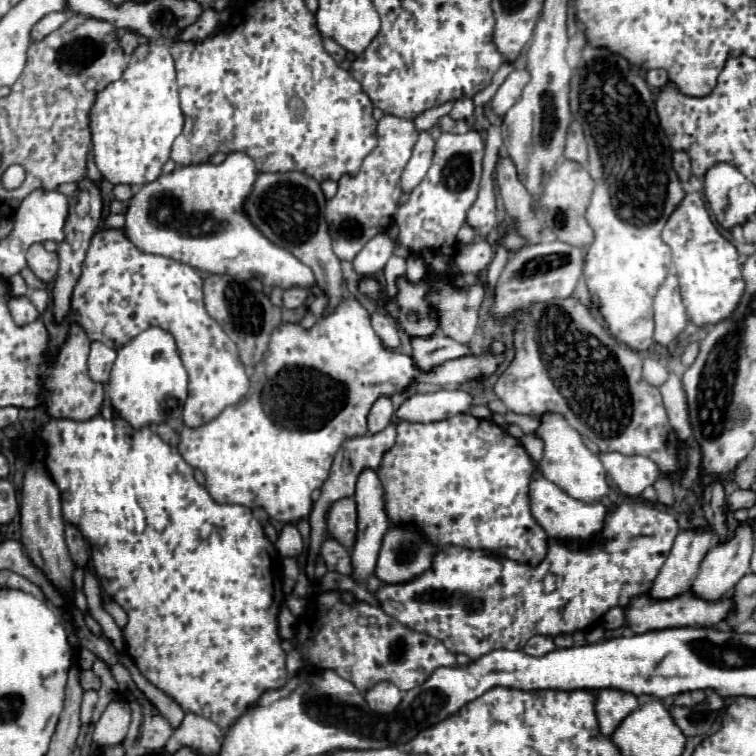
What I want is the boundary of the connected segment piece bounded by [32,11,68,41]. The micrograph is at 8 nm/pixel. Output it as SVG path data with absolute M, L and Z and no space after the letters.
M62 11L50 13L50 15L42 17L42 19L32 27L32 39L34 39L34 41L44 39L44 37L50 35L52 31L56 31L56 29L66 21L66 17L68 17L68 13L62 13Z

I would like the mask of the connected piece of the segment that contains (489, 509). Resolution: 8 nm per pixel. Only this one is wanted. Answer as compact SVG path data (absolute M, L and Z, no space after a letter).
M454 415L438 423L398 423L396 445L384 455L378 469L386 489L386 511L390 523L416 523L436 547L458 545L486 549L520 563L540 563L548 549L548 535L534 521L528 501L528 483L534 461L522 443L488 419Z

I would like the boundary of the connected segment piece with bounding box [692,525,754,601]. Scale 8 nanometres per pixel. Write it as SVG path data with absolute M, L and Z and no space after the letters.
M740 525L730 541L718 543L706 553L704 561L700 563L700 573L692 583L692 593L696 593L696 597L708 597L708 601L718 601L720 597L728 597L734 585L740 581L740 577L748 573L752 549L754 549L754 529L748 525Z

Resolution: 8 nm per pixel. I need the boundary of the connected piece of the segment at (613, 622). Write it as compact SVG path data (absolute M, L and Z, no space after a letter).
M614 607L604 615L604 623L608 629L618 629L622 625L626 625L626 609L622 607Z

